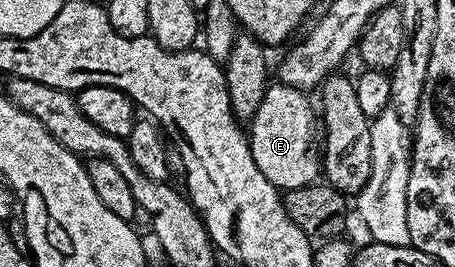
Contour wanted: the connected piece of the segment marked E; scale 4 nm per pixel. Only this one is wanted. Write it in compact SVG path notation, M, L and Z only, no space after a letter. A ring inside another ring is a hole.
M282 85L268 86L265 97L261 101L261 105L257 105L257 113L249 121L249 142L251 144L251 156L253 157L253 161L257 161L257 169L261 169L261 173L265 173L267 180L271 182L271 184L273 184L275 187L282 189L284 192L295 190L298 187L314 184L321 175L321 155L318 150L315 152L315 119L317 123L317 115L316 112L315 115L313 112L311 112L311 103L307 99L310 98L308 98L304 92L293 89L292 87L285 87Z

